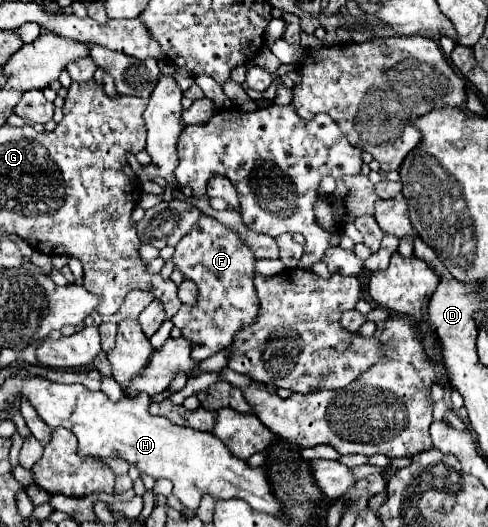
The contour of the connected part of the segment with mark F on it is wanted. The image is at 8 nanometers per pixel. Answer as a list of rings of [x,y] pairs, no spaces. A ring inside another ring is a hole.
[[[203,216],[191,232],[179,240],[173,260],[175,268],[199,286],[199,302],[187,306],[187,310],[183,306],[171,320],[183,332],[183,338],[191,340],[191,358],[201,362],[215,352],[229,348],[233,336],[257,318],[259,302],[253,286],[255,256],[229,228],[215,218]]]

